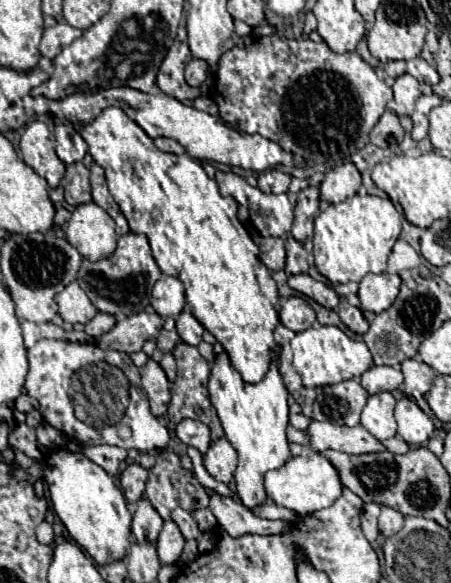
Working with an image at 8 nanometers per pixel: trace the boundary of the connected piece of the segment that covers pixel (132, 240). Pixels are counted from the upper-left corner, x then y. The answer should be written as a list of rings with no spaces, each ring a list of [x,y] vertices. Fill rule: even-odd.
[[[142,233],[122,235],[118,239],[118,247],[112,255],[112,263],[108,263],[108,257],[100,259],[100,261],[82,259],[82,265],[78,269],[80,287],[86,291],[86,295],[90,297],[92,305],[98,311],[104,311],[110,315],[118,315],[118,313],[132,315],[132,313],[144,311],[144,307],[150,305],[150,293],[152,293],[154,283],[162,277],[154,257],[152,257],[146,235],[142,235]],[[112,263],[120,269],[122,275],[116,275],[116,267],[112,267]]]

